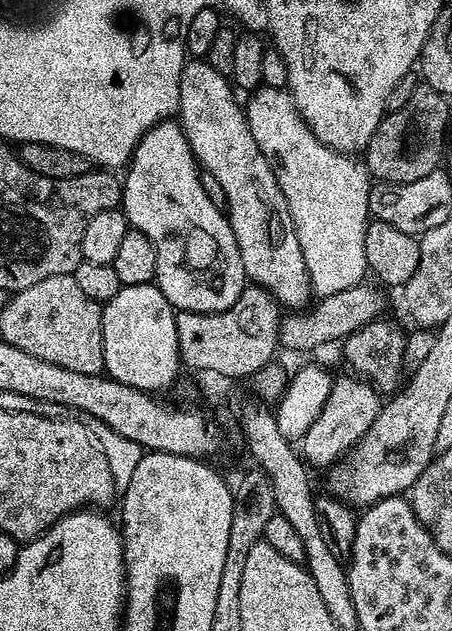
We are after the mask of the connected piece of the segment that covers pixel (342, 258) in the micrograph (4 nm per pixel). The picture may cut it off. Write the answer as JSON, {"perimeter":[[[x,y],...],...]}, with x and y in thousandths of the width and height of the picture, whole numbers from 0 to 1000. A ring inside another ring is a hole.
{"perimeter":[[[562,147],[551,152],[553,165],[542,165],[544,190],[553,195],[558,217],[575,230],[575,242],[593,249],[602,274],[637,319],[637,338],[646,338],[646,357],[655,363],[655,382],[664,382],[664,401],[673,401],[673,420],[681,423],[686,460],[697,469],[752,464],[752,458],[779,458],[812,441],[814,425],[805,407],[805,369],[810,355],[821,352],[819,298],[821,279],[808,257],[788,254],[772,244],[737,239],[690,211],[690,204],[664,185],[648,157],[633,147]]]}

